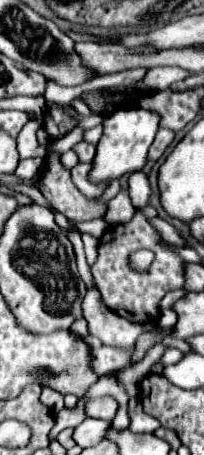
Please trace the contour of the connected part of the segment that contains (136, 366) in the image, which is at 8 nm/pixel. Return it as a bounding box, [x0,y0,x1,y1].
[116,343,164,397]

